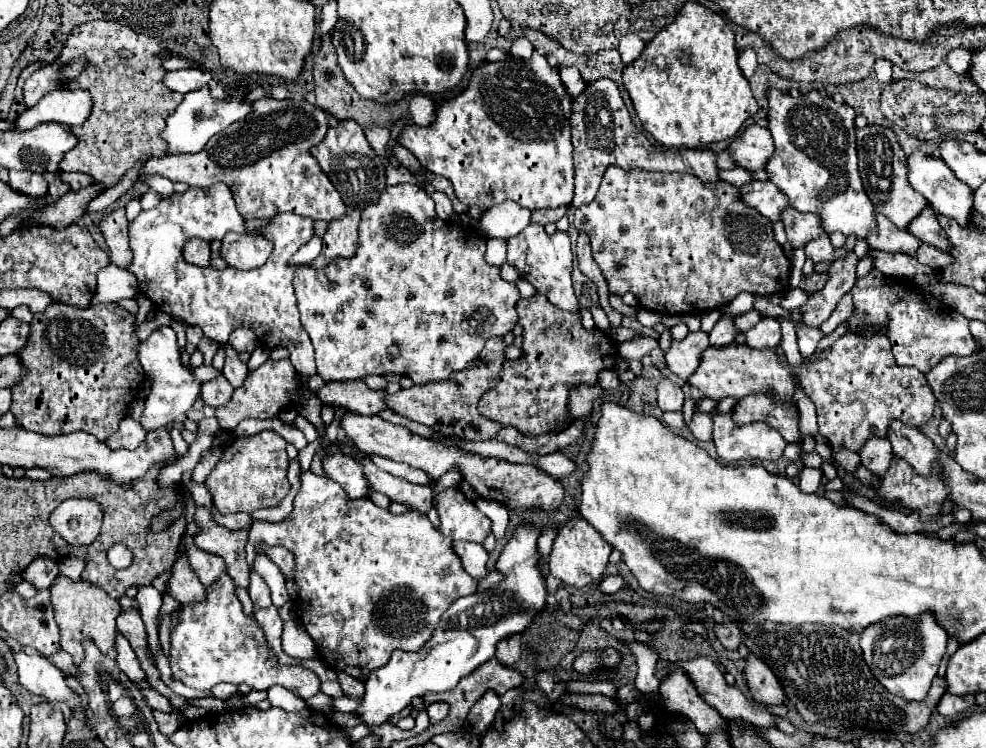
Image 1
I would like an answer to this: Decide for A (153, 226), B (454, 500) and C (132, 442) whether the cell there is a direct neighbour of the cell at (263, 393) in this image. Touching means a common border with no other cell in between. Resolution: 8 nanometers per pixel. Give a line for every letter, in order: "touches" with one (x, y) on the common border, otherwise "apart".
A: touches (293, 367)
B: apart
C: apart

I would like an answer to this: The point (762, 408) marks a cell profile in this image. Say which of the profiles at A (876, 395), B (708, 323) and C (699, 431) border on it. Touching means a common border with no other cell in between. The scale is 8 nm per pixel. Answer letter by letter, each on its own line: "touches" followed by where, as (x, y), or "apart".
A: touches (768, 395)
B: apart
C: apart

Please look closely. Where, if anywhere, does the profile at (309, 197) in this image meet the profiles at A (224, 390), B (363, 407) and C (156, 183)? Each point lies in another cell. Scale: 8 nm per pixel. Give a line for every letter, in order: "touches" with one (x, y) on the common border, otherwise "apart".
A: apart
B: apart
C: touches (161, 176)

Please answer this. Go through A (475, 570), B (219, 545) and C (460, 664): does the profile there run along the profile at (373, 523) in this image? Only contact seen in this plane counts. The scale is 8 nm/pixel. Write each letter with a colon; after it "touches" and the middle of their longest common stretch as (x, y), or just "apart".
A: touches (462, 564)
B: touches (245, 550)
C: touches (425, 641)

